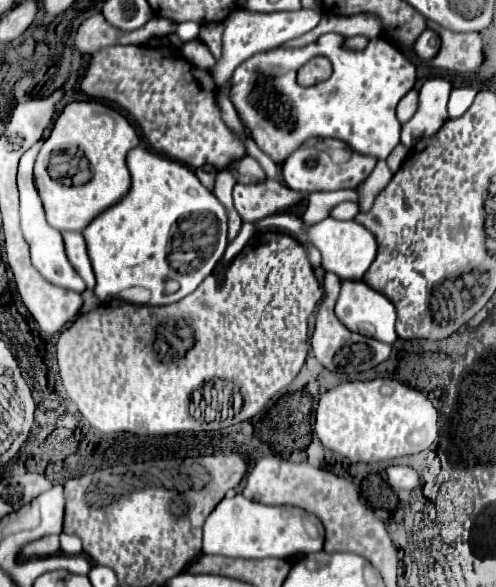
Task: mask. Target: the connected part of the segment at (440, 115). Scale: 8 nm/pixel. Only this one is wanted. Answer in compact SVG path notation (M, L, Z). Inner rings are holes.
M430 78L420 88L418 112L410 122L402 126L402 144L414 146L422 136L432 136L448 120L448 98L452 92L452 82L446 78Z

